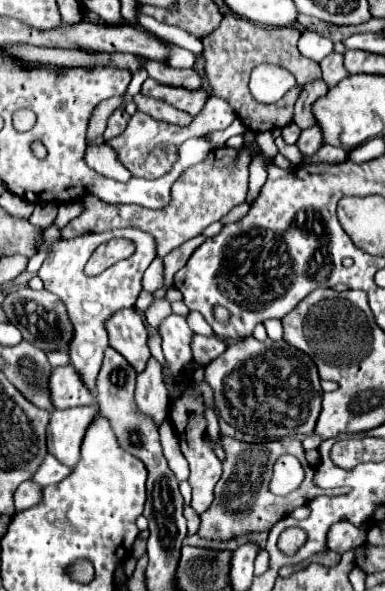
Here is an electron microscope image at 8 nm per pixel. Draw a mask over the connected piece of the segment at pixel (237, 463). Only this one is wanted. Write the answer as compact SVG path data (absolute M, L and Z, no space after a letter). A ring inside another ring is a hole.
M223 437L223 449L227 453L227 459L223 463L223 475L215 487L215 499L211 507L201 513L201 527L199 535L205 539L233 539L237 535L249 533L249 531L269 531L279 519L287 517L293 509L307 505L319 489L313 485L313 469L305 459L305 451L301 441L287 437L287 447L283 441L269 441L269 443L243 443L231 437ZM283 453L299 455L299 461L305 469L305 481L297 491L293 491L287 497L275 497L269 493L267 483L271 481L273 463Z

